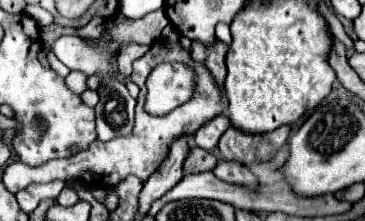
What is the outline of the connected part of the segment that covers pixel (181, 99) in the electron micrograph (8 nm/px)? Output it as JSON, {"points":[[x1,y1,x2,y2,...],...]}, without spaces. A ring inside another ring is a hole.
{"points":[[161,63,147,79,145,111,165,115,191,99,195,91,195,75,183,63]]}

